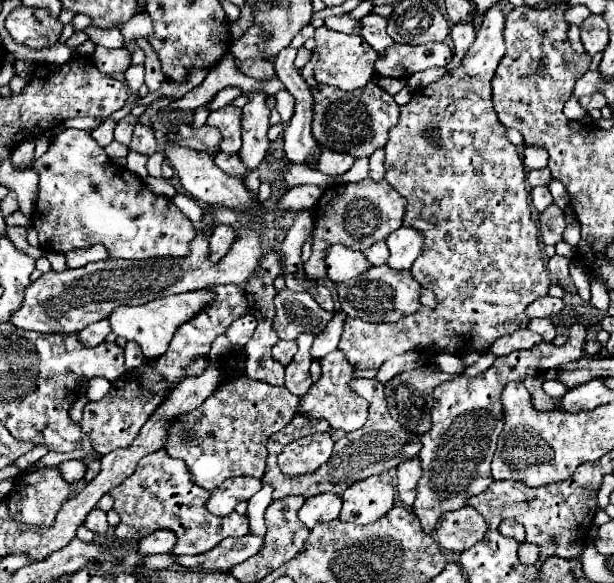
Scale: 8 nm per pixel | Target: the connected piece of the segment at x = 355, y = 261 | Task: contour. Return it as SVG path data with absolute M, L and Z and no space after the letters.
M334 244L328 250L326 266L328 266L328 278L334 284L344 284L352 278L362 276L372 264L366 260L366 256L362 252L344 248L342 244Z

